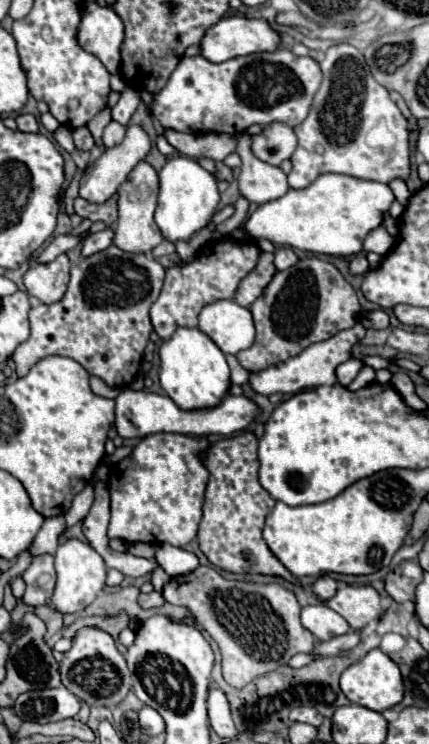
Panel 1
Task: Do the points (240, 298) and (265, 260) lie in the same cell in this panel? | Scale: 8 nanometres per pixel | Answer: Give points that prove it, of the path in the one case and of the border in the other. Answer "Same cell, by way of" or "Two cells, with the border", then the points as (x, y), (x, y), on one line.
Same cell, by way of (253, 288), (262, 281)

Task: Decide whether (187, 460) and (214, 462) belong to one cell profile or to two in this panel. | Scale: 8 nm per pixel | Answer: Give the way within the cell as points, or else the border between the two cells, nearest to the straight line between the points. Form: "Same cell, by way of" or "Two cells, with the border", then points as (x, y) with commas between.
Two cells, with the border (196, 540), (203, 515), (205, 492), (208, 479), (210, 478), (210, 472), (201, 462), (200, 455), (208, 449), (209, 444)

